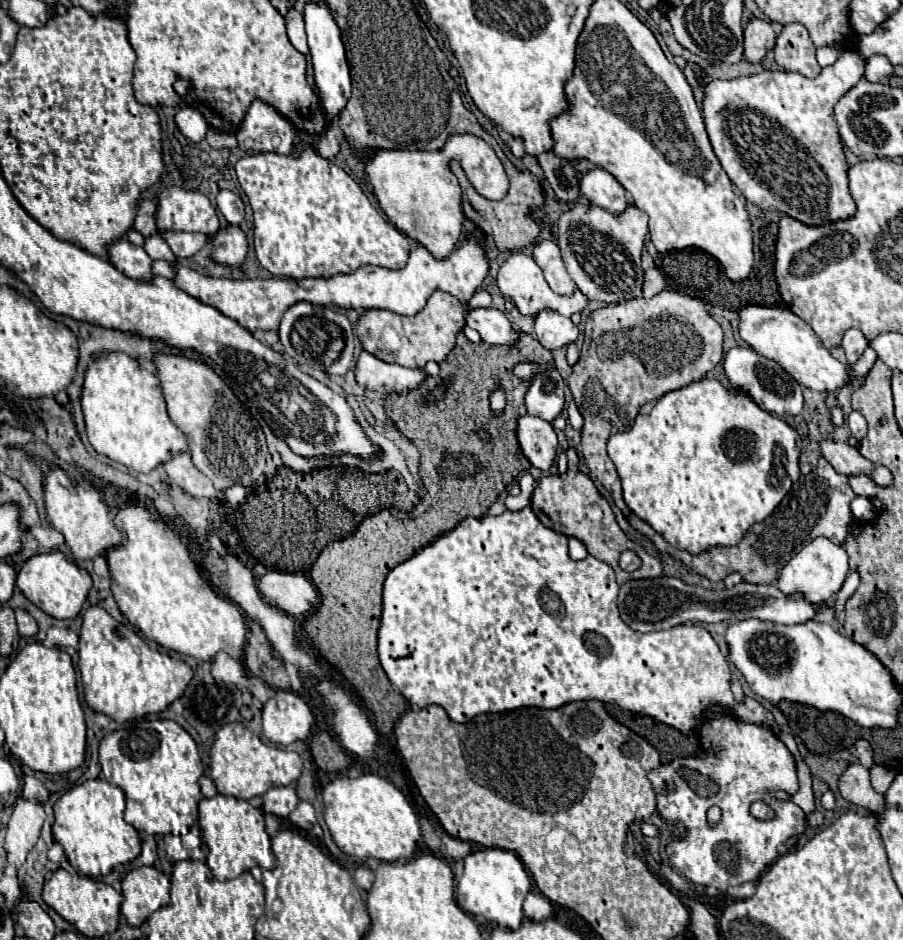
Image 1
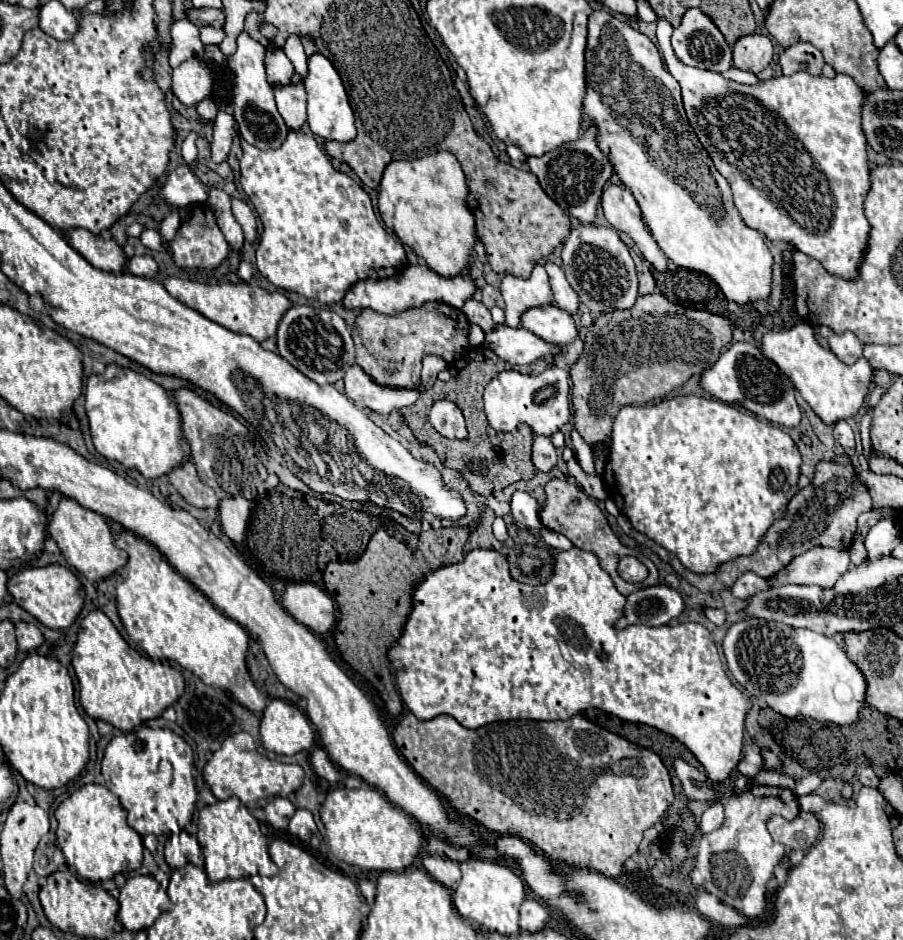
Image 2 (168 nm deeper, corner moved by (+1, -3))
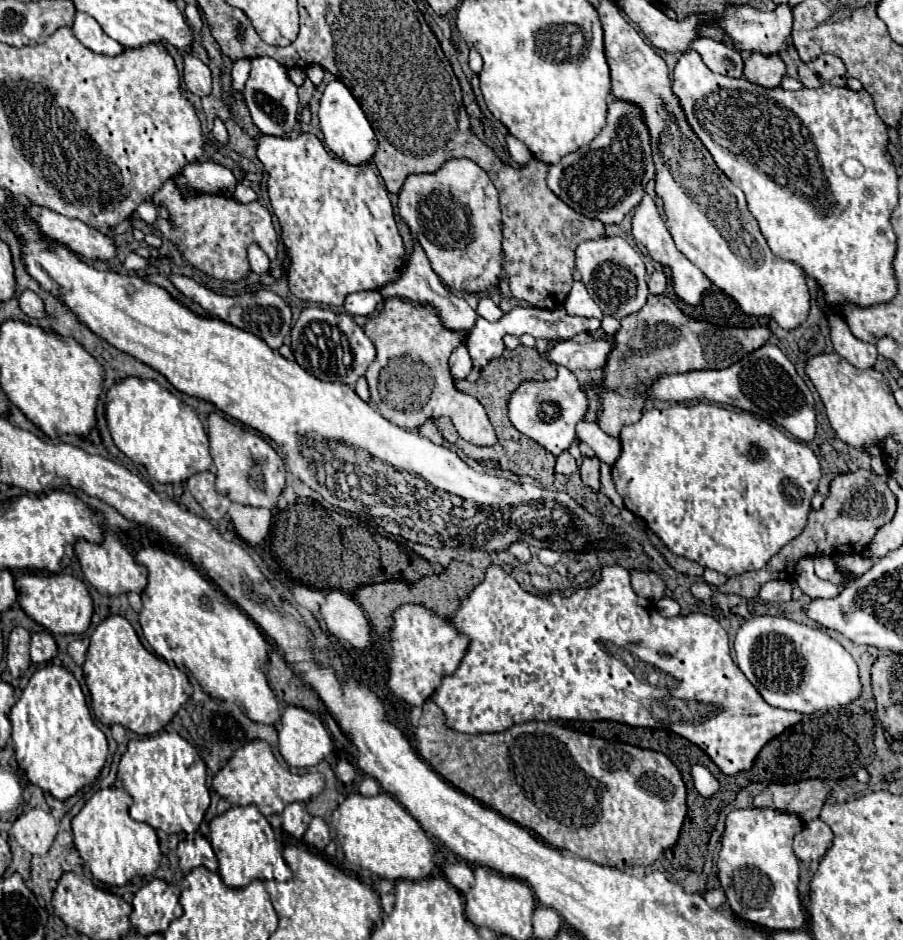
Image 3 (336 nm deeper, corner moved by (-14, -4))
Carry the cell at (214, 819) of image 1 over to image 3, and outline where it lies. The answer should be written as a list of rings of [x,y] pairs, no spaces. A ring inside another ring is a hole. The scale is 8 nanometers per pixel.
[[[256,805],[232,807],[224,815],[218,815],[210,821],[210,843],[220,863],[220,877],[228,887],[246,887],[252,881],[274,879],[284,883],[293,878],[293,873],[282,856],[279,843],[266,817],[258,811]]]

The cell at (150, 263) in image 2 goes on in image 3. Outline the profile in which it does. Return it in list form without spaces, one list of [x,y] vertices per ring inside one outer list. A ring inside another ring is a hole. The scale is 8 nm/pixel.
[[[128,253],[126,259],[124,259],[124,267],[126,267],[128,271],[140,271],[140,269],[144,269],[146,265],[148,265],[148,261],[142,259],[142,257],[136,255],[136,253]]]

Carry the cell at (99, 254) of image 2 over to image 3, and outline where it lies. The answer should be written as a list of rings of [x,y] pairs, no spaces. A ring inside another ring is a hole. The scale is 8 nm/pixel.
[[[32,203],[24,207],[24,213],[38,225],[44,237],[68,247],[70,251],[74,251],[84,259],[106,261],[116,255],[116,247],[110,237],[102,235],[100,231],[88,227],[78,219],[68,219],[60,213],[54,213],[46,207],[32,205]]]

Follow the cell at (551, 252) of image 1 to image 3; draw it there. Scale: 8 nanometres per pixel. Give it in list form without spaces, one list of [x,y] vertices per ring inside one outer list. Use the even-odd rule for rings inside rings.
[[[574,281],[572,285],[572,291],[564,303],[564,309],[568,315],[574,315],[574,317],[596,317],[596,319],[602,319],[602,311],[600,307],[594,303],[594,299],[588,295],[586,287],[582,281]]]

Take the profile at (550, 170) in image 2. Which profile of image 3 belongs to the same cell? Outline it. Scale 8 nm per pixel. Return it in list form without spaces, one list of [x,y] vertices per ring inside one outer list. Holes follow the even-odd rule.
[[[610,99],[608,121],[600,135],[586,147],[562,157],[560,163],[550,165],[548,187],[576,213],[598,219],[604,225],[614,225],[642,201],[644,189],[654,177],[656,165],[652,161],[650,133],[642,109],[630,101]]]

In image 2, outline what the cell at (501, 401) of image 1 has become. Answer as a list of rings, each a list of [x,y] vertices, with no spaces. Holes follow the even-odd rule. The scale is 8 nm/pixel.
[[[551,366],[537,376],[525,376],[516,371],[497,374],[485,388],[485,414],[491,428],[501,432],[511,432],[517,428],[519,422],[525,422],[535,434],[555,434],[559,428],[563,428],[563,424],[569,422],[571,416],[567,372],[557,366]]]

